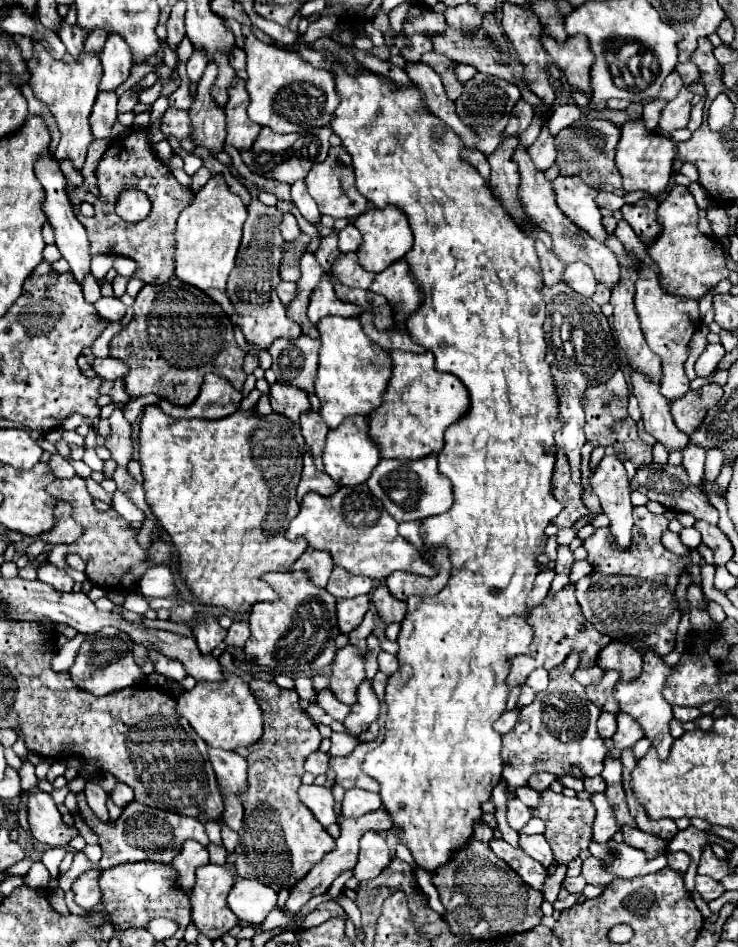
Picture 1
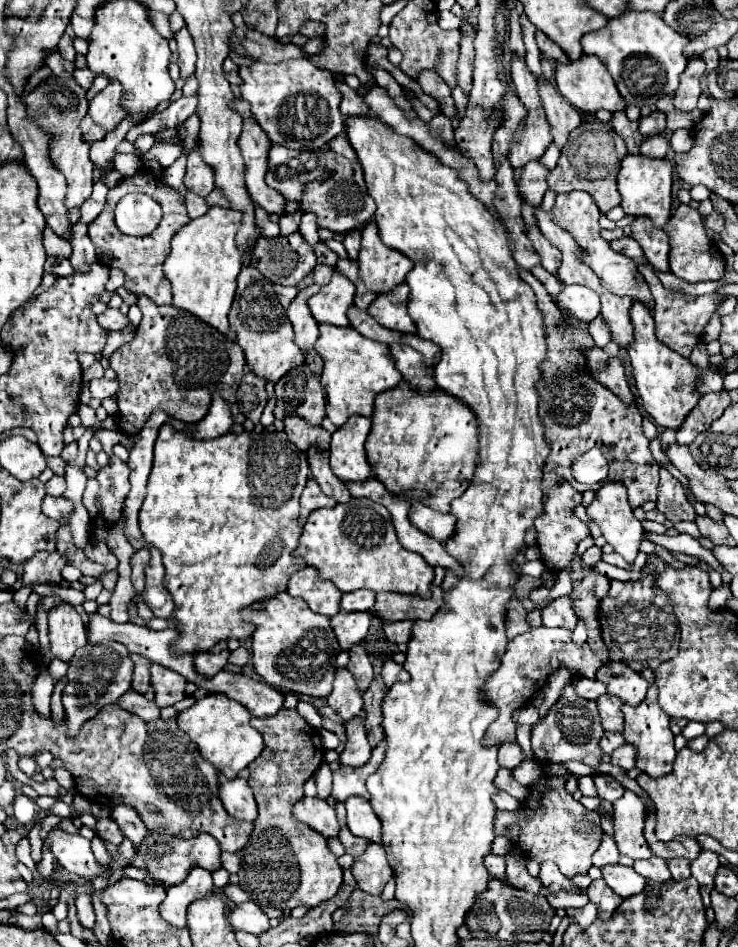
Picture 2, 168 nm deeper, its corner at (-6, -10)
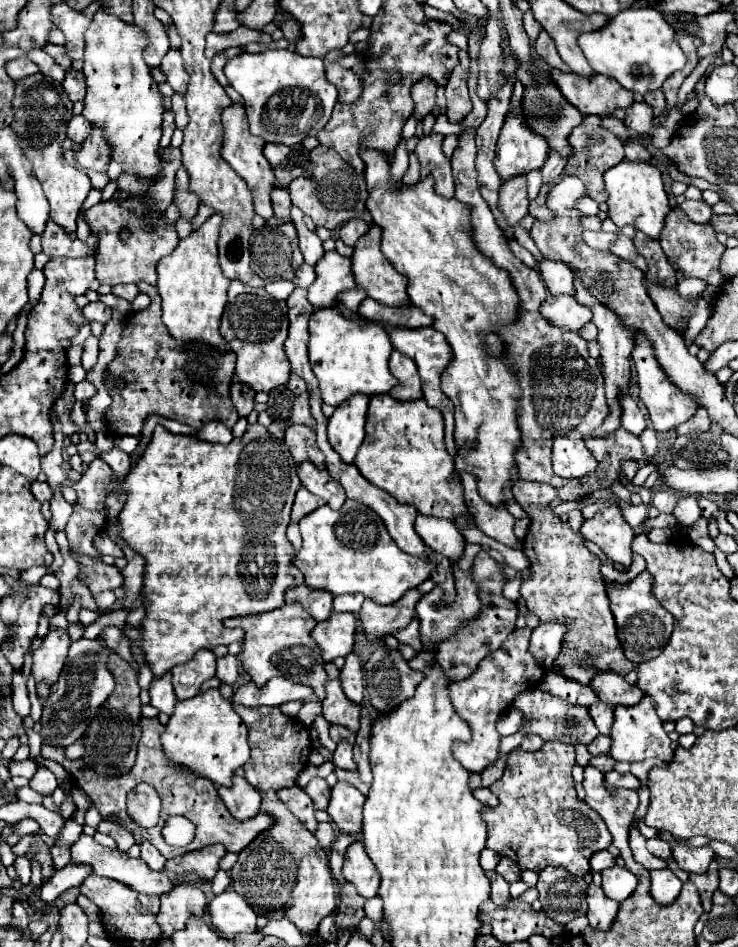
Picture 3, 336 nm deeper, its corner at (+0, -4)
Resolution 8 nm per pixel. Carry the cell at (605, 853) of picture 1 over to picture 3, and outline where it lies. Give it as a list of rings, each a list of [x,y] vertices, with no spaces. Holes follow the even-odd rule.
[[[614,865],[602,871],[602,889],[610,899],[618,903],[622,903],[628,895],[632,895],[636,885],[638,885],[638,879],[626,867]]]

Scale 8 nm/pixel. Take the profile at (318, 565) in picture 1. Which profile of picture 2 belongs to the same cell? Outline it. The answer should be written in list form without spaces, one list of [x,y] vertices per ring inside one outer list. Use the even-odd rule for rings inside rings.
[[[310,565],[290,577],[288,593],[302,597],[316,613],[334,617],[340,611],[340,589],[334,587],[332,581],[322,581],[322,577],[318,577],[318,569]]]

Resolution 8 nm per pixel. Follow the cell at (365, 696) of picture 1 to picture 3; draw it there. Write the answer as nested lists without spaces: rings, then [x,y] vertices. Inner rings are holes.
[[[340,741],[336,751],[334,751],[334,757],[332,757],[332,763],[334,767],[338,769],[356,769],[356,763],[352,759],[352,745],[348,741]]]

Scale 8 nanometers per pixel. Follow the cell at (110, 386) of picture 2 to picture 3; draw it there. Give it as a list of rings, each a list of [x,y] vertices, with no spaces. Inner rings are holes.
[[[82,381],[82,383],[78,383],[76,385],[76,391],[74,391],[74,397],[76,397],[76,401],[88,401],[92,395],[96,393],[96,387],[90,383],[90,381]]]

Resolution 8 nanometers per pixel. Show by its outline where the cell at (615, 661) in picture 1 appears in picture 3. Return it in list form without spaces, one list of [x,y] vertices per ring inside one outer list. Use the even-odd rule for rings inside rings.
[[[612,671],[598,673],[590,685],[596,691],[598,699],[612,707],[616,707],[616,705],[630,707],[630,705],[640,703],[640,699],[644,697],[644,693],[636,685],[628,685],[624,677],[620,677],[618,673],[612,673]]]

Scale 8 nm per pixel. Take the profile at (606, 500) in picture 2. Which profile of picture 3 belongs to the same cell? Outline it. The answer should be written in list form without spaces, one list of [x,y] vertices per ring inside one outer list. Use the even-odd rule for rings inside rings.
[[[608,507],[596,513],[592,519],[586,519],[580,527],[580,533],[596,543],[604,555],[610,557],[612,563],[622,565],[622,573],[630,569],[632,563],[632,527],[622,519],[618,507]]]

